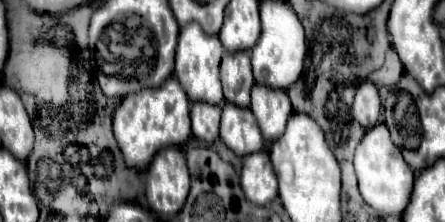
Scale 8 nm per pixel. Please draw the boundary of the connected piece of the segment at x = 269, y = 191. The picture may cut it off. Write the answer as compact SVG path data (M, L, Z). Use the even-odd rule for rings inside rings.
M266 149L244 157L240 183L248 199L252 199L252 203L266 205L278 195L278 179Z

